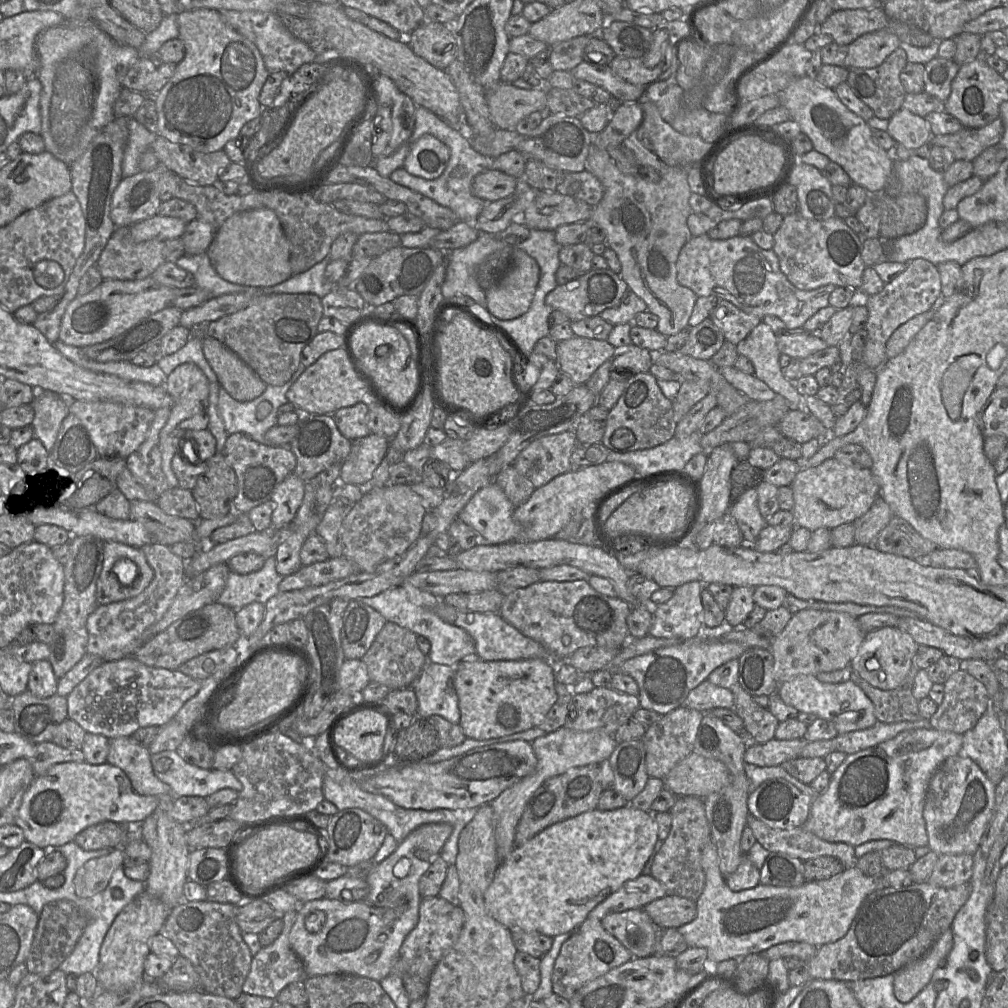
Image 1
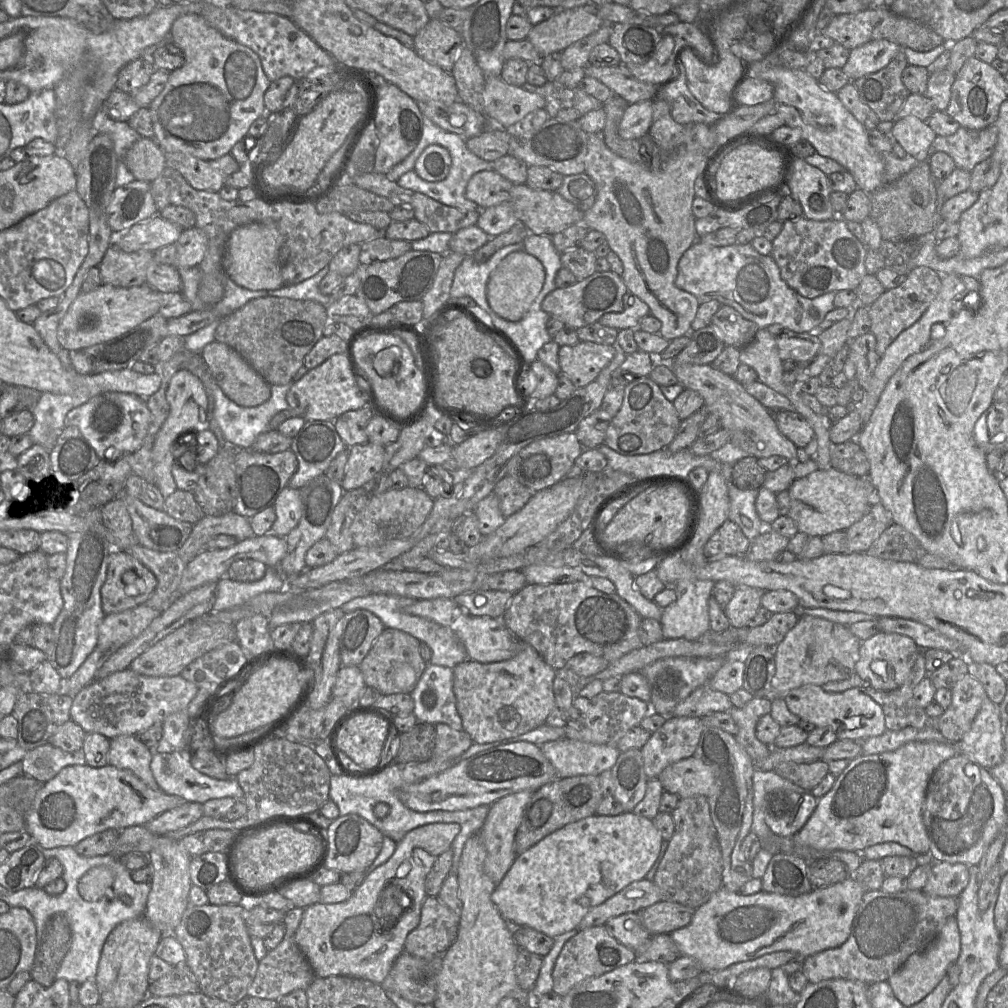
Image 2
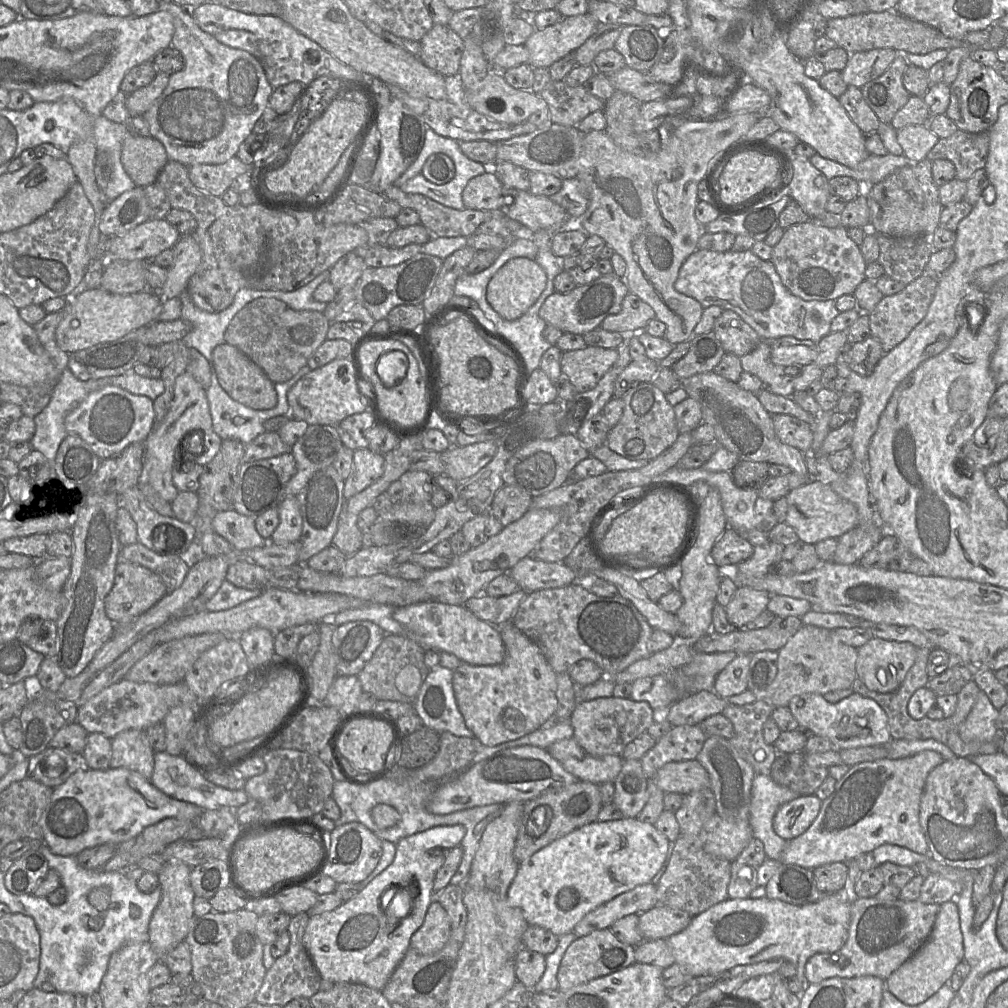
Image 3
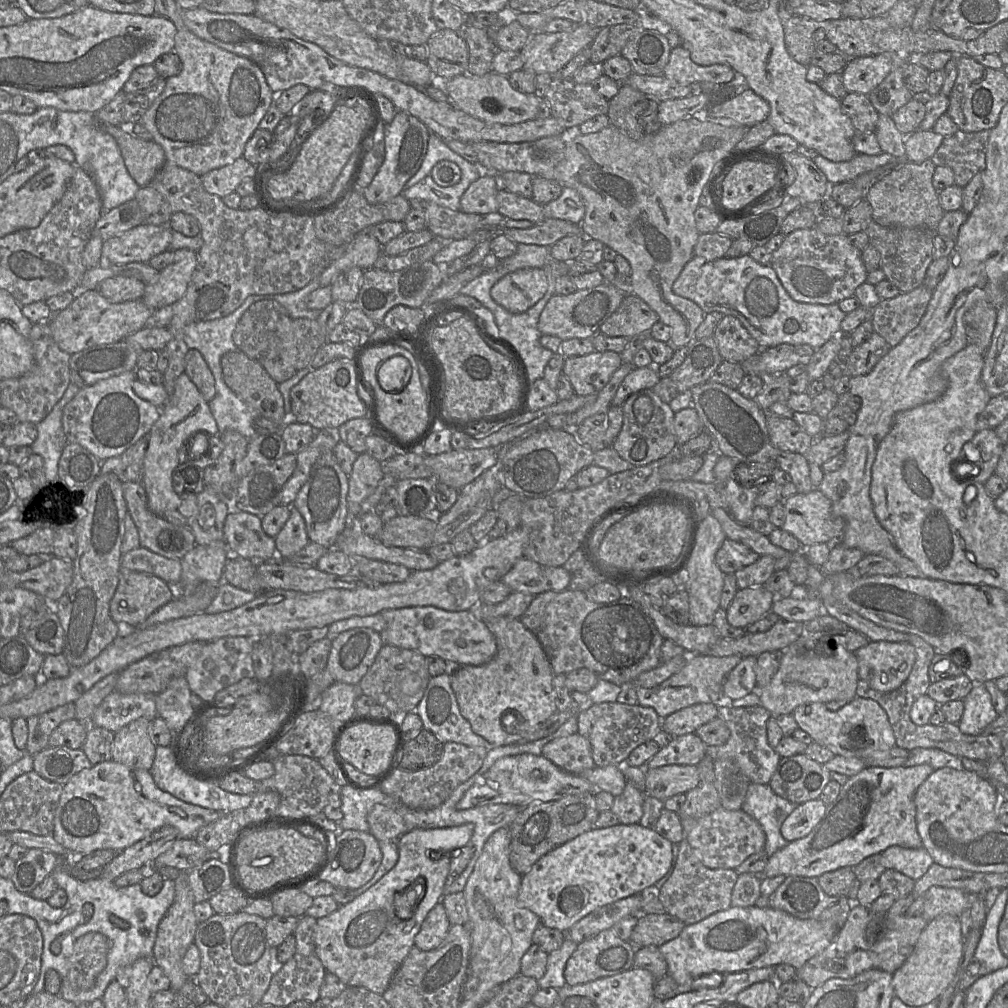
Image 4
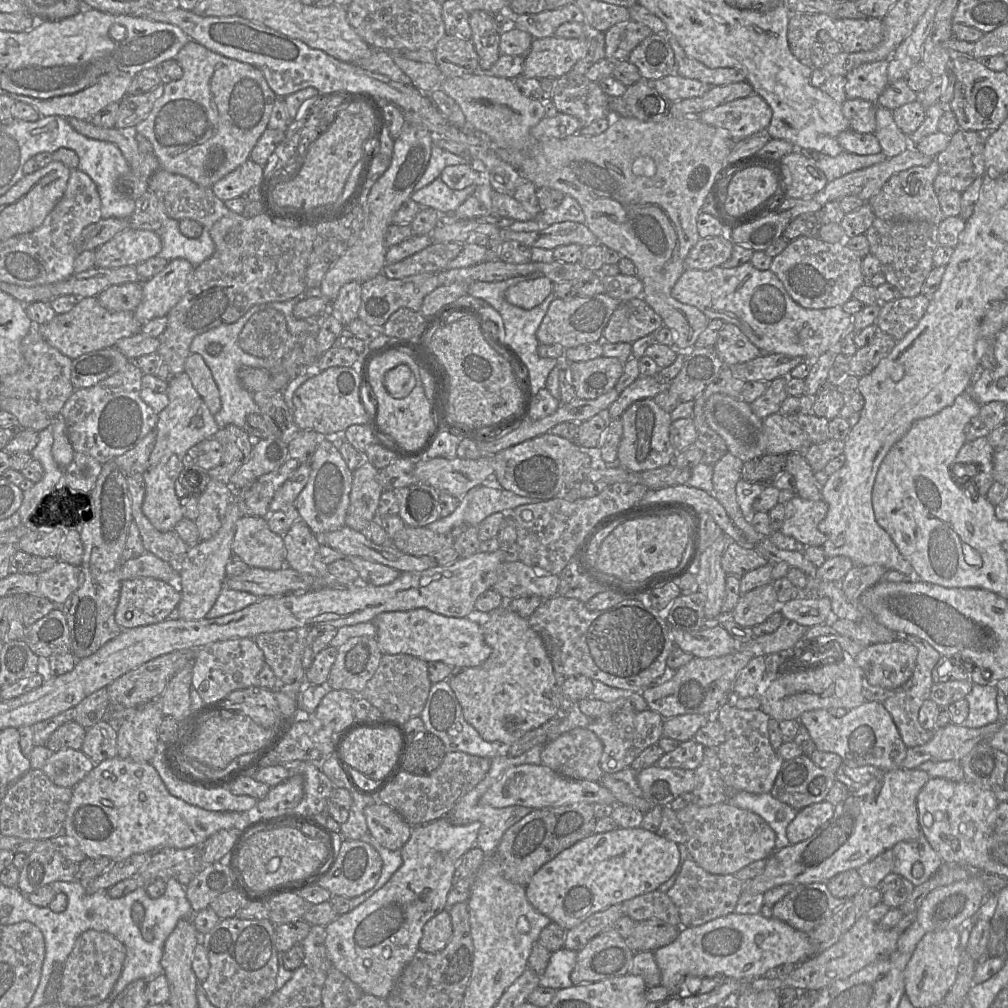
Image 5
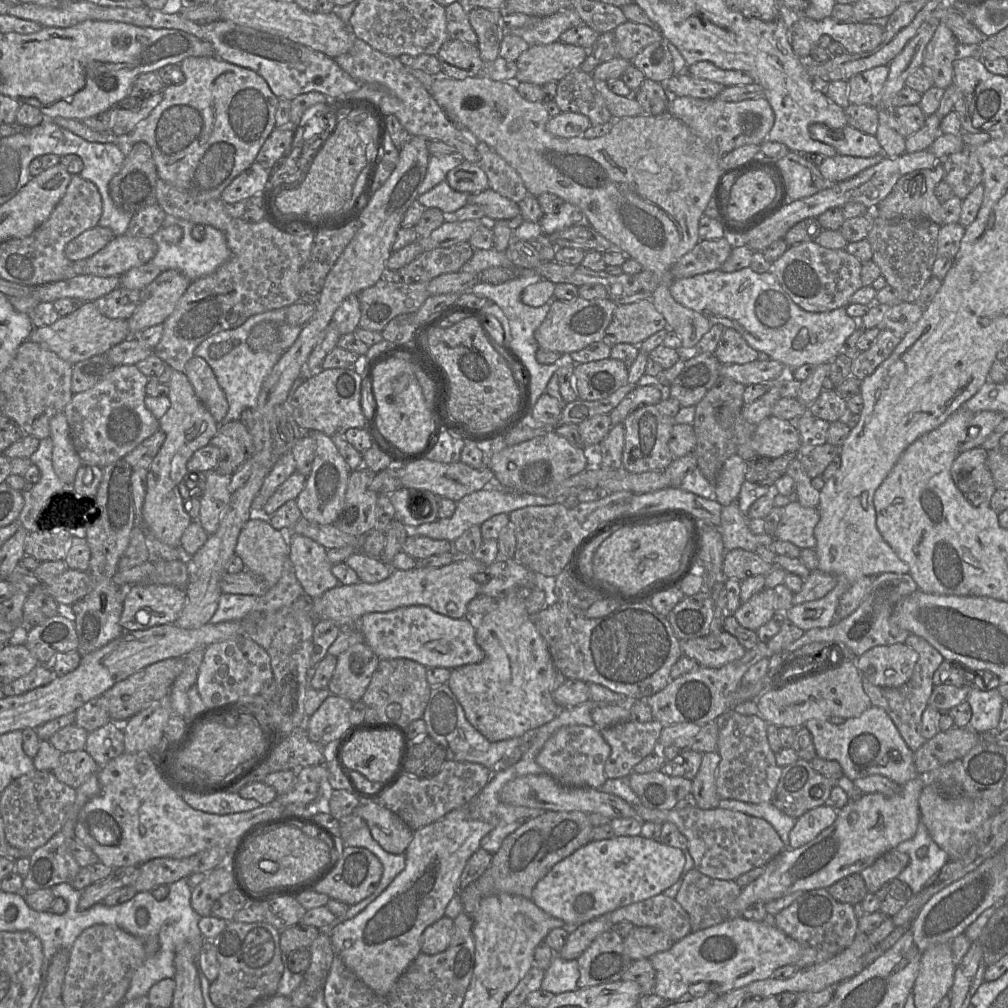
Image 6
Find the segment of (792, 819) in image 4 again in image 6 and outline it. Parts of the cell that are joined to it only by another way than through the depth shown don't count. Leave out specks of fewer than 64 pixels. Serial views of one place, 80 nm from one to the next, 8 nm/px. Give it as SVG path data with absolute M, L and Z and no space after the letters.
M825 805L813 808L800 816L789 833L790 849L799 848L813 840L820 832L832 825L837 810Z

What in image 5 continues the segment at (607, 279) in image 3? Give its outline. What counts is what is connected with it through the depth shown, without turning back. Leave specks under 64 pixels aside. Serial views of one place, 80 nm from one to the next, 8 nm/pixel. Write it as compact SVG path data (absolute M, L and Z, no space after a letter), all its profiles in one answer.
M607 293L594 296L577 295L570 299L556 297L549 305L536 331L536 337L541 344L559 344L565 349L599 342L602 340L604 328L619 304L619 301L610 297Z

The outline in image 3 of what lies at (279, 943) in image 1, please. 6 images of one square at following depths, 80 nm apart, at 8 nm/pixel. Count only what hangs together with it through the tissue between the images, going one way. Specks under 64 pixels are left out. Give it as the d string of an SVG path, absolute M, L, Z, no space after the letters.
M308 912L291 916L288 926L290 935L288 950L283 956L275 959L273 965L266 971L263 983L255 998L258 1003L284 1007L295 998L309 999L320 990L322 978L303 944L303 935L309 918L310 914Z

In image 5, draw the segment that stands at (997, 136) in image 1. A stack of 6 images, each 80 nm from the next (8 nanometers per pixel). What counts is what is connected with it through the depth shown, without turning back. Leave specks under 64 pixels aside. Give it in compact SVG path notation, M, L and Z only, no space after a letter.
M958 130L951 136L949 145L934 159L940 172L948 174L954 182L954 189L963 193L978 177L984 175L984 148L995 130Z

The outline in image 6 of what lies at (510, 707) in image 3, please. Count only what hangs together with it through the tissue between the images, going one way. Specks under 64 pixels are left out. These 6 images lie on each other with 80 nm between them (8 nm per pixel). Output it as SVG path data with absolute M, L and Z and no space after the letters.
M514 589L504 598L496 600L494 607L490 611L486 612L479 618L474 618L476 620L476 642L483 649L485 657L480 663L467 664L452 669L449 680L447 682L449 688L456 696L460 705L463 707L466 719L490 742L498 742L502 740L520 737L527 731L537 729L540 726L547 724L552 719L554 719L560 711L560 707L553 699L553 678L556 668L554 667L554 663L548 650L547 644L538 629L536 628L532 616L528 614L525 606L525 599L527 597L527 593L531 590L533 589Z

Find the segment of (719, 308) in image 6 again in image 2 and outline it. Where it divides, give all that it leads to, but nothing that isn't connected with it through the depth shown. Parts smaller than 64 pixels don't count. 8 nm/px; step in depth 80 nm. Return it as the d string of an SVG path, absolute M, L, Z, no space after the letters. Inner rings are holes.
M697 240L682 255L675 284L695 295L700 304L718 300L721 304L735 308L759 328L780 324L783 328L797 333L810 332L818 328L825 315L835 308L836 292L815 298L800 295L782 279L780 269L772 256L758 253L751 243L714 247ZM811 307L818 310L816 318L810 315Z

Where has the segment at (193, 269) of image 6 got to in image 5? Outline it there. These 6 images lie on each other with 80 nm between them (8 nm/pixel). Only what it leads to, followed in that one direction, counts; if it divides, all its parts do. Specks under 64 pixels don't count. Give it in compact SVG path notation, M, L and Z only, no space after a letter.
M168 218L156 233L162 242L162 250L156 256L168 261L183 258L197 267L210 258L215 251L215 245L208 230L203 229L199 238L187 238L180 232L179 221L175 219Z

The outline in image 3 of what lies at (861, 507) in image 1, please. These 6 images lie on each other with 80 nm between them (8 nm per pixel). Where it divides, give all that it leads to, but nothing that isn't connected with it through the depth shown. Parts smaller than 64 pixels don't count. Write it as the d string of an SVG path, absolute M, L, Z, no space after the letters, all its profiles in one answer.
M815 478L808 480L800 487L789 490L786 498L788 510L785 522L795 530L803 544L814 545L827 538L838 539L858 526L856 507Z

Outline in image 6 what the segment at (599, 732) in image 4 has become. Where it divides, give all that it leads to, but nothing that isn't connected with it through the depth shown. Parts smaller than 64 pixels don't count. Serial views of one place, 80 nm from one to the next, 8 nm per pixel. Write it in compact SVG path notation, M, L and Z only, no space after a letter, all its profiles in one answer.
M630 719L600 729L603 738L611 747L611 754L605 763L606 777L629 777L639 762L659 750L659 738L663 727L655 719L650 722Z

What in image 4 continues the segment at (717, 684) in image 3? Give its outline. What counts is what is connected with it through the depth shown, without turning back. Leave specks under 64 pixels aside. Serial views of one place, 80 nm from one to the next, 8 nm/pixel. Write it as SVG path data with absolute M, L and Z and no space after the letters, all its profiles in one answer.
M743 657L730 671L723 684L723 701L732 701L757 691L756 657Z

